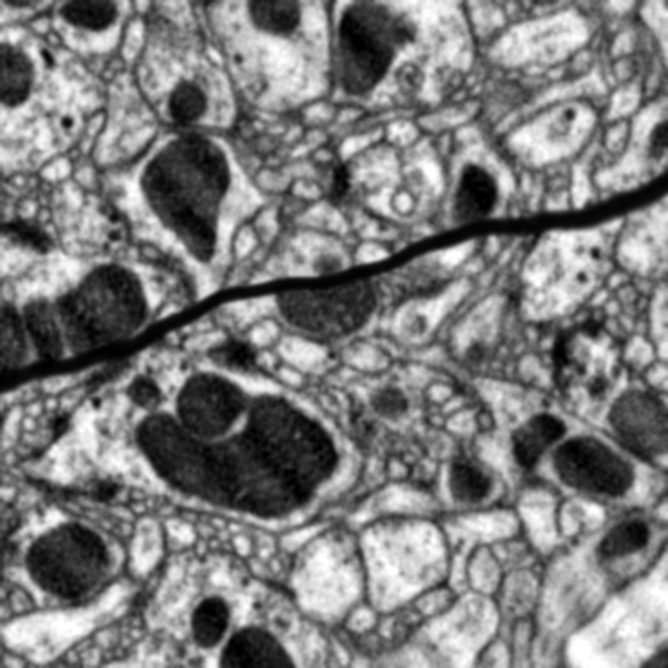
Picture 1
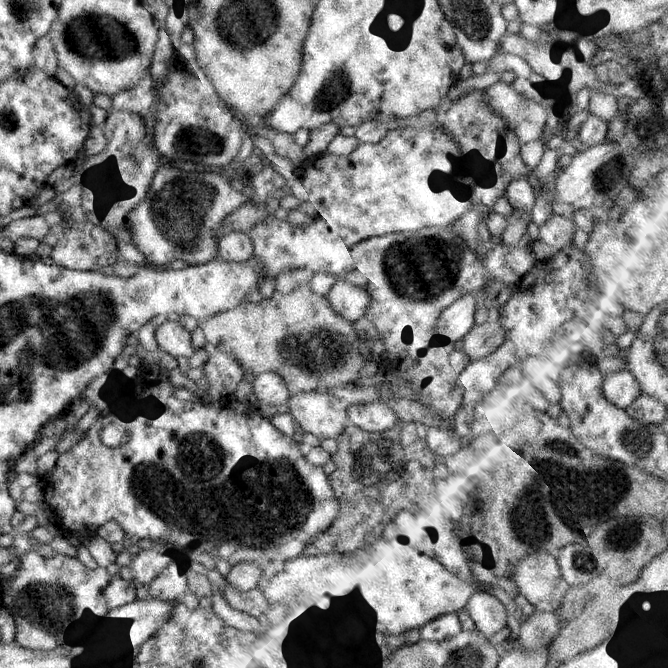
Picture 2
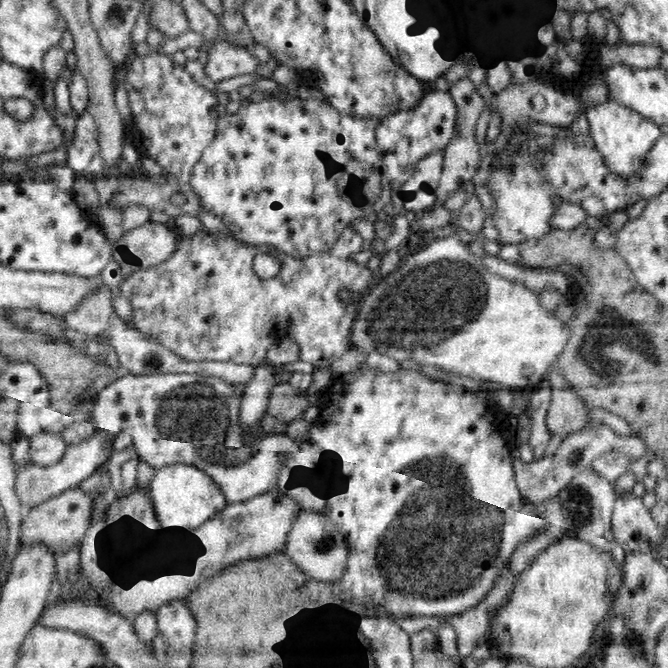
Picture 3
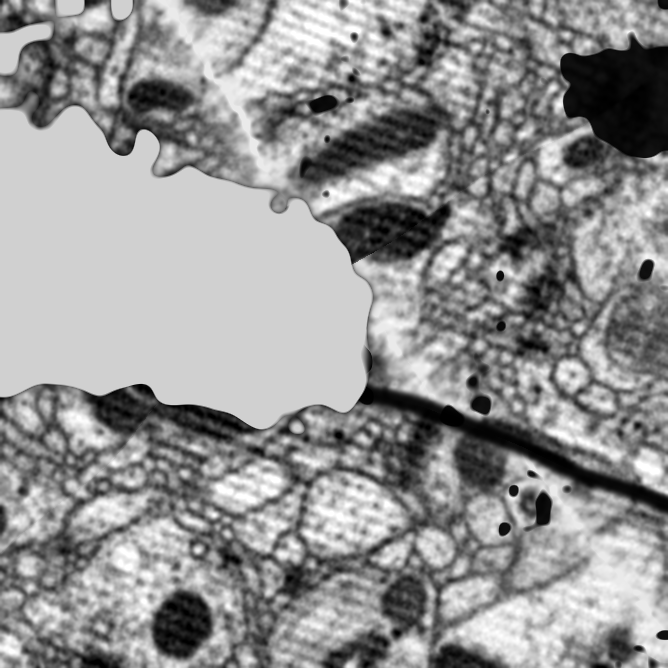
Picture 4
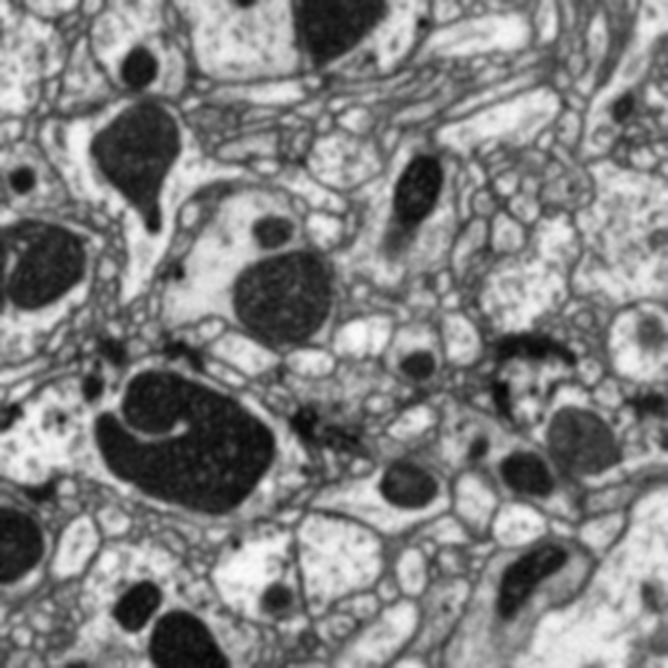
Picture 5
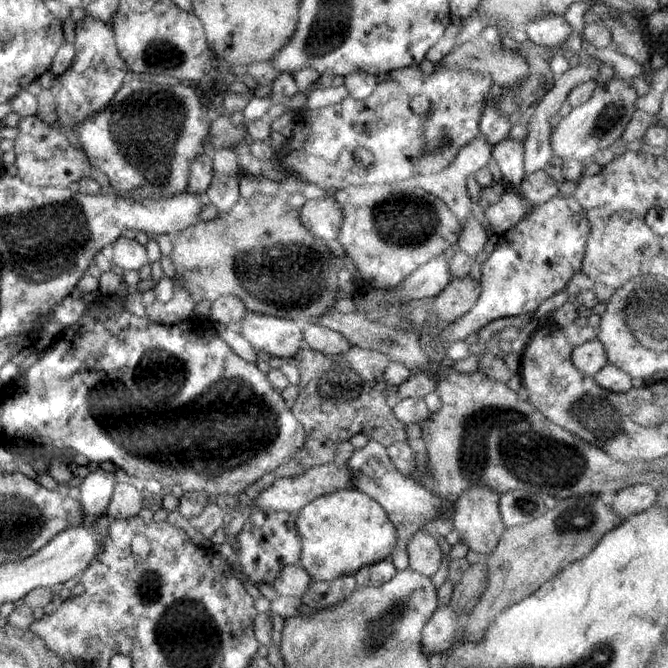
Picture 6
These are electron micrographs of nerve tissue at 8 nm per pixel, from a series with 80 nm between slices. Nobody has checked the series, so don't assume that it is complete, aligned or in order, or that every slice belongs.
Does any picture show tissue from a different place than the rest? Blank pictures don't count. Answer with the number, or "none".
3

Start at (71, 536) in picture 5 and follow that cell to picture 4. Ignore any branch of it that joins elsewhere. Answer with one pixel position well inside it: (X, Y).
(134, 447)

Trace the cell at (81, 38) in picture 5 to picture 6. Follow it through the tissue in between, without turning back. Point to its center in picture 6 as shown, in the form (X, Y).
(88, 86)

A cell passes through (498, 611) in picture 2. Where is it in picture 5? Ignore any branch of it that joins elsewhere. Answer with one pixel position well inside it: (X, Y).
(411, 569)

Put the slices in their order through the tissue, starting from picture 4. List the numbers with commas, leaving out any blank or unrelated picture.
4, 2, 6, 1, 5

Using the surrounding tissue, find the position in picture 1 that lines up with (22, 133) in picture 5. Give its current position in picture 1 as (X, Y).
(68, 173)

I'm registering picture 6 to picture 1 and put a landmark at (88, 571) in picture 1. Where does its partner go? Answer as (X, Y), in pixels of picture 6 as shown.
(29, 532)

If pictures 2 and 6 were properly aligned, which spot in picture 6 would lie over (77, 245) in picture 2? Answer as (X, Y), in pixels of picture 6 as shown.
(42, 162)

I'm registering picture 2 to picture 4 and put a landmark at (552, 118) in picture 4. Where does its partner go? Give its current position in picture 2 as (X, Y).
(585, 139)

